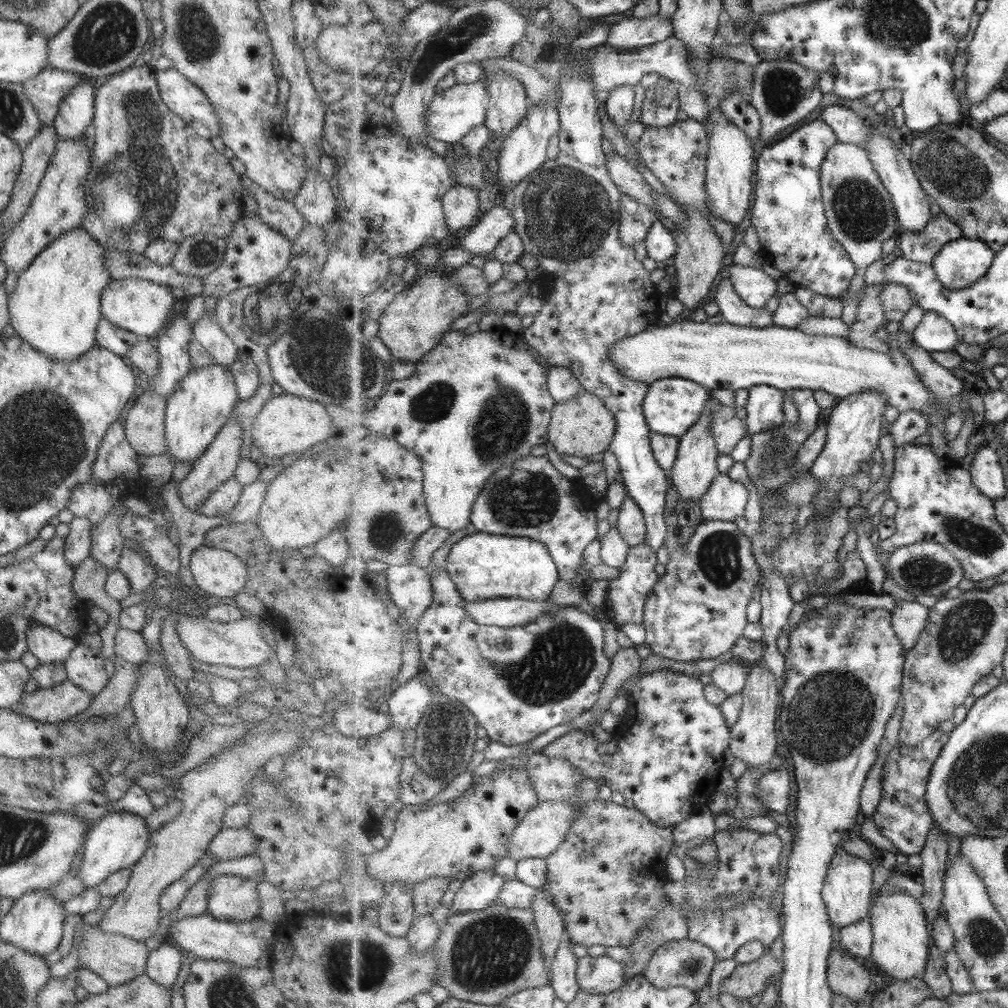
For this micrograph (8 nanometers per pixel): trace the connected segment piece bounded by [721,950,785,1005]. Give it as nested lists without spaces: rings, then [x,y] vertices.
[[[768,950],[756,961],[738,965],[735,972],[723,980],[721,992],[727,992],[749,1005],[759,992],[767,988],[770,978],[779,978],[784,970],[783,959],[775,958]]]

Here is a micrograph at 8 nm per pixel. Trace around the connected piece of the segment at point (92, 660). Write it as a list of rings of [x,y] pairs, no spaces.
[[[77,642],[63,664],[66,679],[89,693],[91,698],[97,695],[109,680],[99,648],[94,649]]]

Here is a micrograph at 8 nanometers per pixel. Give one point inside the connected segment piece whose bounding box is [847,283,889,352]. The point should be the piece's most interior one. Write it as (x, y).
(871, 315)

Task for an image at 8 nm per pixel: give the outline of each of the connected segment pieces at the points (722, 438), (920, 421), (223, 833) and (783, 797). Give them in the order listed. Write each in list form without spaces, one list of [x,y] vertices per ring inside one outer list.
[[[721,403],[715,409],[715,418],[711,419],[711,428],[714,429],[720,454],[731,454],[735,446],[748,435],[746,422],[737,416],[734,407]]]
[[[919,410],[899,411],[896,420],[889,425],[887,431],[891,436],[893,448],[896,450],[903,445],[914,444],[913,440],[919,438],[921,434],[925,434],[929,424],[929,417],[921,414]]]
[[[248,825],[240,829],[223,826],[213,836],[205,853],[209,854],[215,861],[223,861],[255,854],[256,844],[255,834],[251,832],[251,828]]]
[[[784,768],[763,774],[758,780],[758,797],[776,813],[785,815],[791,806],[791,772]]]

